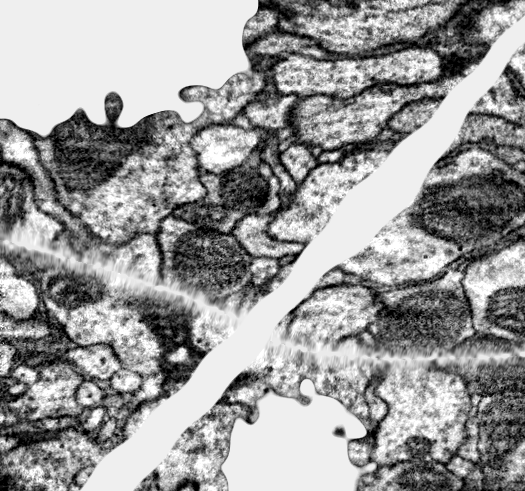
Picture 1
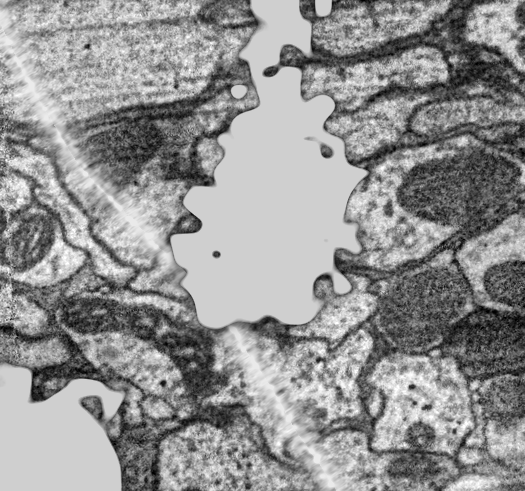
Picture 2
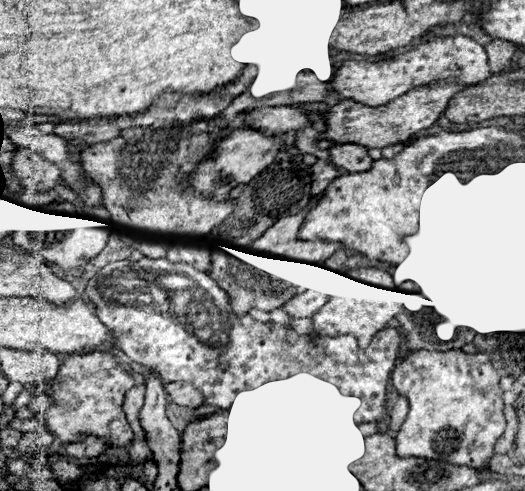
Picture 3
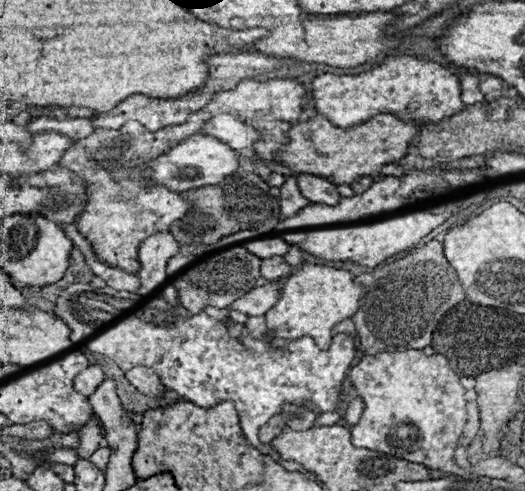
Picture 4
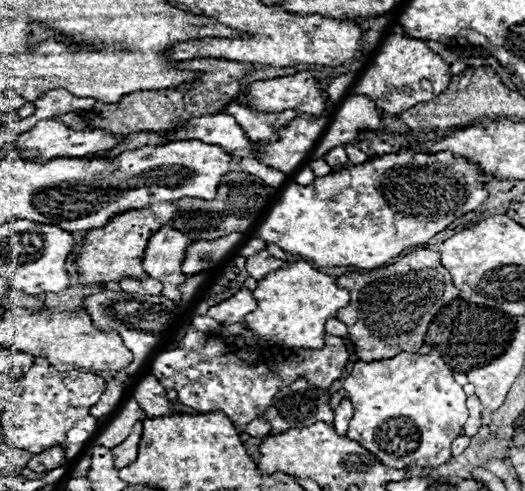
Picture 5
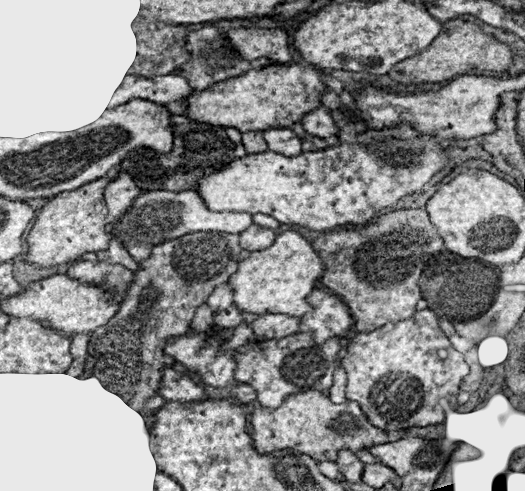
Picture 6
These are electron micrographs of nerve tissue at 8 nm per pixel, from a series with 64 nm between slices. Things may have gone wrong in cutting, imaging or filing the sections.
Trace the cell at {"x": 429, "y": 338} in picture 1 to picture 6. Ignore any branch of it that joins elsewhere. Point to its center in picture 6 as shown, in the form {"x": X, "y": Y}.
{"x": 376, "y": 269}

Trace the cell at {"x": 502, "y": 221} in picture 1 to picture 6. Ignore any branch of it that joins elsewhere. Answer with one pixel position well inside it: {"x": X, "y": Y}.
{"x": 351, "y": 185}

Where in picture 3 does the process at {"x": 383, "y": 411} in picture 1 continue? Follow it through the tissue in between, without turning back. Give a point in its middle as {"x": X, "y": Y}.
{"x": 399, "y": 413}

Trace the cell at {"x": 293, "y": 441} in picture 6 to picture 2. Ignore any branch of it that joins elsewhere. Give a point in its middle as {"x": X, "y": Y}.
{"x": 370, "y": 477}

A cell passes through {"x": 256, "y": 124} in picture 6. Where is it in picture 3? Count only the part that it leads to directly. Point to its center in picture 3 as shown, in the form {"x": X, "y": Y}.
{"x": 379, "y": 126}

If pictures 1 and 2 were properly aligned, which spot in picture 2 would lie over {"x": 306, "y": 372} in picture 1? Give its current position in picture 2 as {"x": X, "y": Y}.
{"x": 300, "y": 365}

